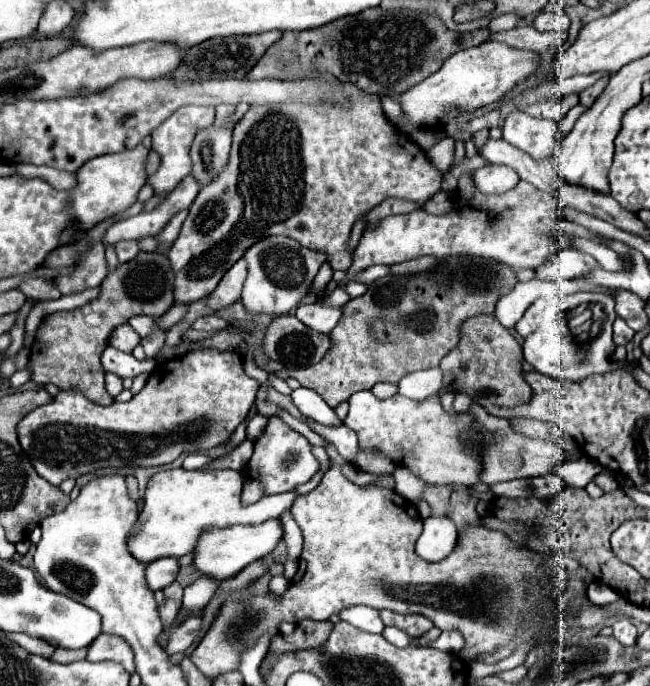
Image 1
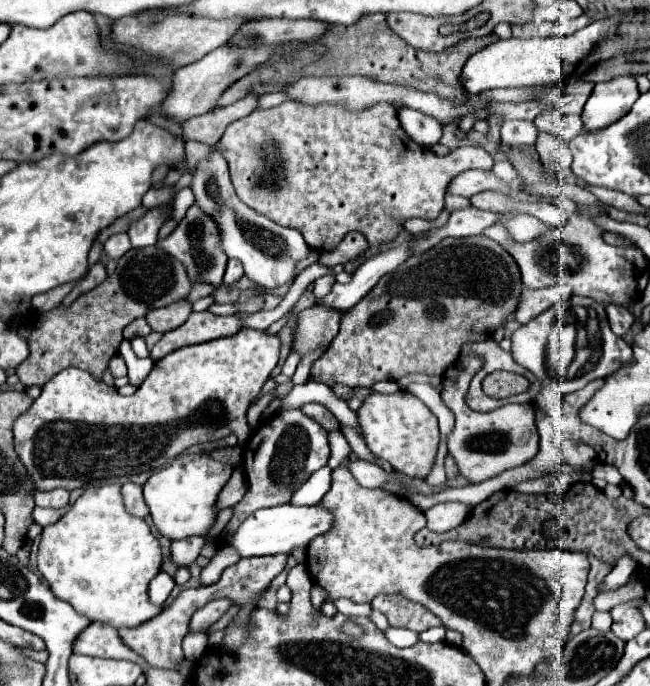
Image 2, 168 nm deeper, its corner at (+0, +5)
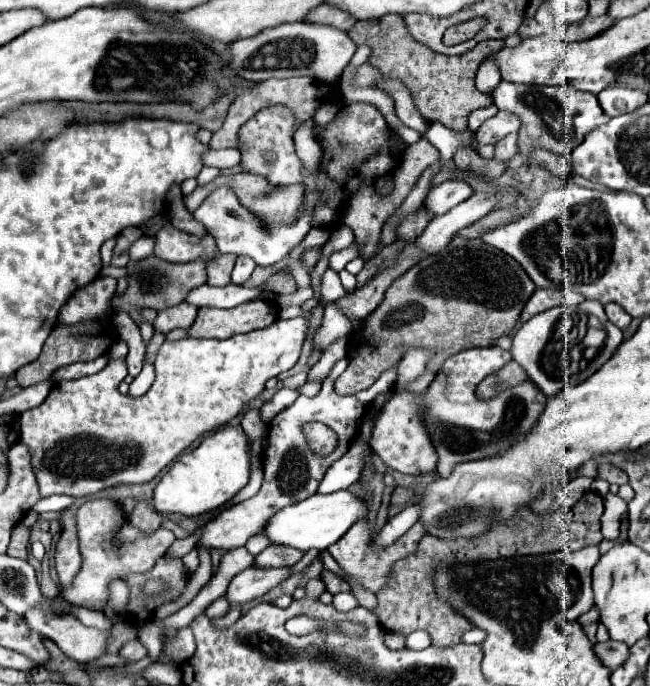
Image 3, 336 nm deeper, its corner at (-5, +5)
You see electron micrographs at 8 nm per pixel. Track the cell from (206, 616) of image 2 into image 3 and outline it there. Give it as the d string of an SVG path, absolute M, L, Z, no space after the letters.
M249 567L233 577L227 589L227 599L231 605L253 601L271 591L273 587L277 587L279 583L283 583L287 577L291 577L291 573L293 573L291 567L281 567L281 569Z

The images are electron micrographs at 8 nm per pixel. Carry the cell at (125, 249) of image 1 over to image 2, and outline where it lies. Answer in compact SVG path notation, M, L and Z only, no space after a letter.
M118 233L118 235L112 235L106 243L104 243L104 251L108 257L112 259L118 259L122 257L128 249L130 249L130 237L126 233Z

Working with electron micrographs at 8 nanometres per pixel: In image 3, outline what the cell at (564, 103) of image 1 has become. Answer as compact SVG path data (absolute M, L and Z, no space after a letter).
M499 111L495 117L487 119L475 133L477 143L485 143L485 145L495 145L497 141L501 141L505 135L509 133L517 133L519 127L519 117L513 117L513 113L503 113Z

